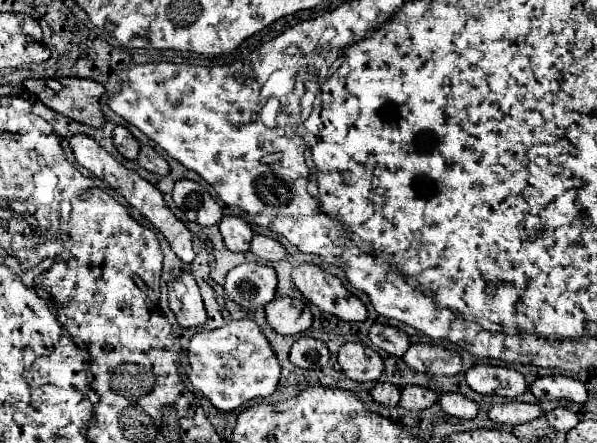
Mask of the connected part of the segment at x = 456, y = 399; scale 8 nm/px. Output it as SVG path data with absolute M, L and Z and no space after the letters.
M447 393L439 399L441 409L451 415L451 417L459 417L459 419L473 419L477 415L477 403L473 403L471 399L459 395L459 393Z

